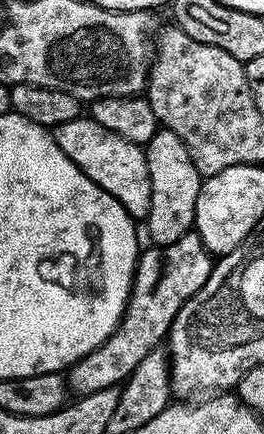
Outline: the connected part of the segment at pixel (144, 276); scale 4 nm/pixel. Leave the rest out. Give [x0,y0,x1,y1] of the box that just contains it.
[67,232,215,395]

